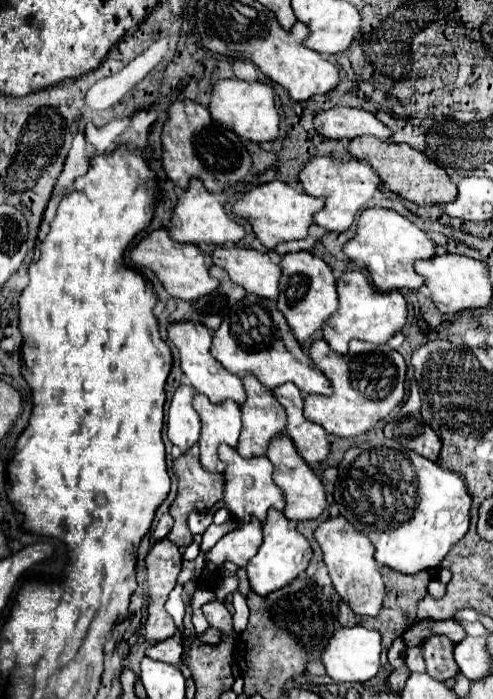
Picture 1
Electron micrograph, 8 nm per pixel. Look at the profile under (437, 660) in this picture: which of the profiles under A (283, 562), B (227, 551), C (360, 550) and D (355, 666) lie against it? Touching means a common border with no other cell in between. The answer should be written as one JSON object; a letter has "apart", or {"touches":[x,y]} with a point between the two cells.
{"A":"apart","B":"apart","C":"apart","D":"apart"}

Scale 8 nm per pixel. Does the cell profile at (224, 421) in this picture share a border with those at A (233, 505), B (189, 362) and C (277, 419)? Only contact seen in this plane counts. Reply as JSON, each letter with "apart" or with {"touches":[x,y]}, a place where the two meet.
{"A":{"touches":[220,457]},"B":{"touches":[216,402]},"C":{"touches":[241,424]}}

